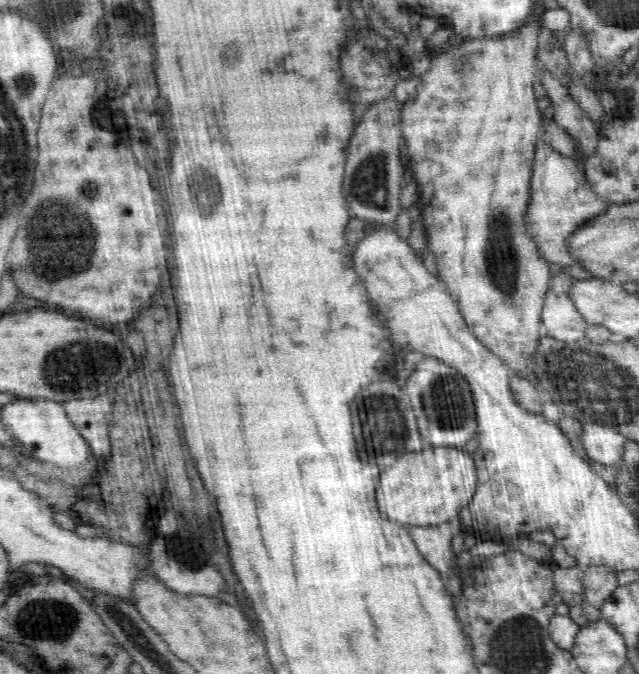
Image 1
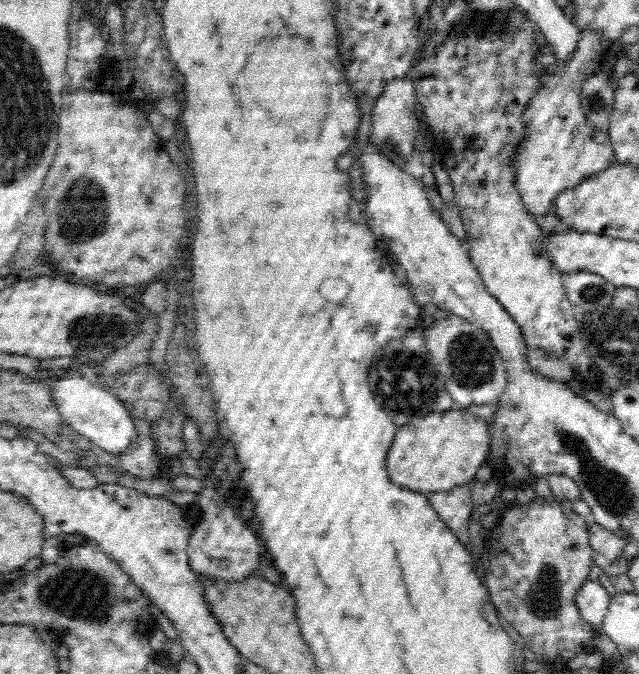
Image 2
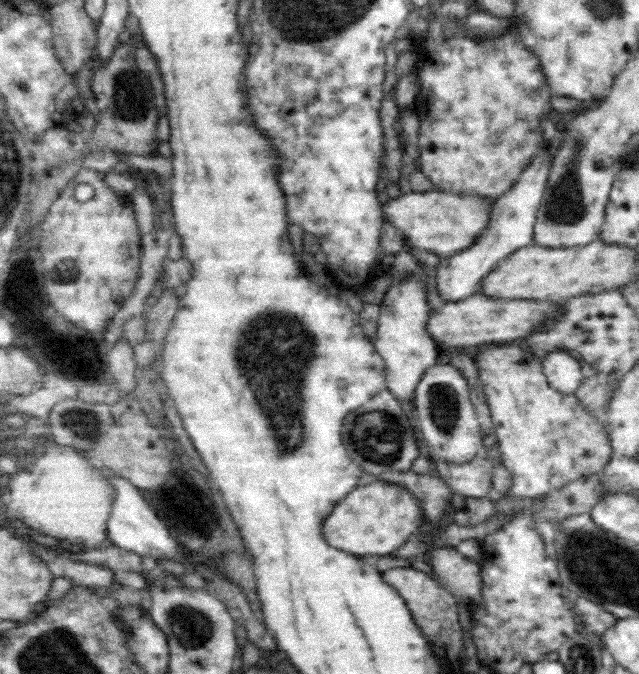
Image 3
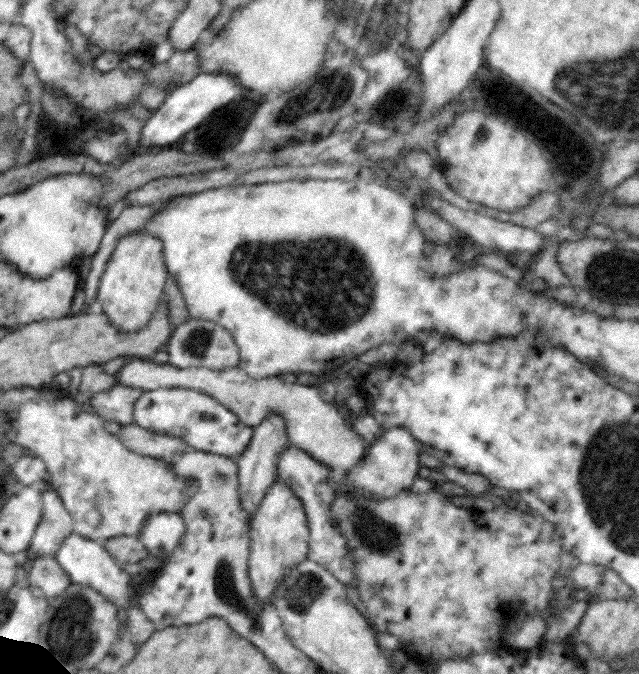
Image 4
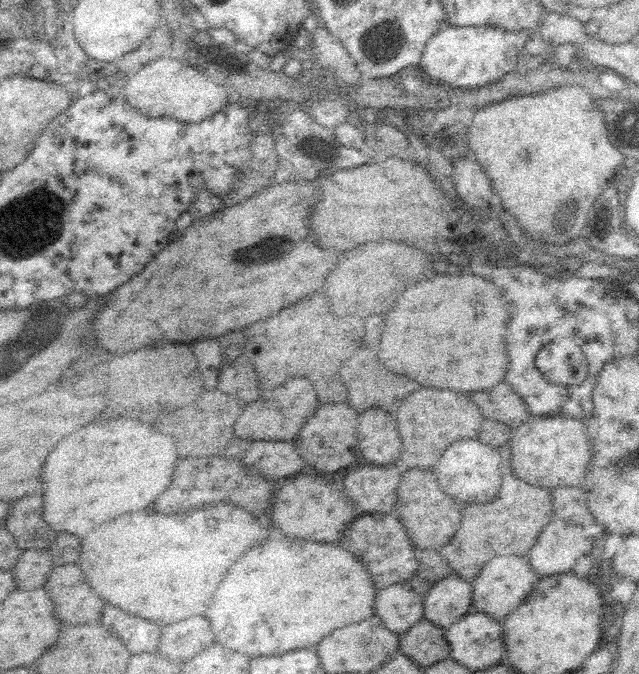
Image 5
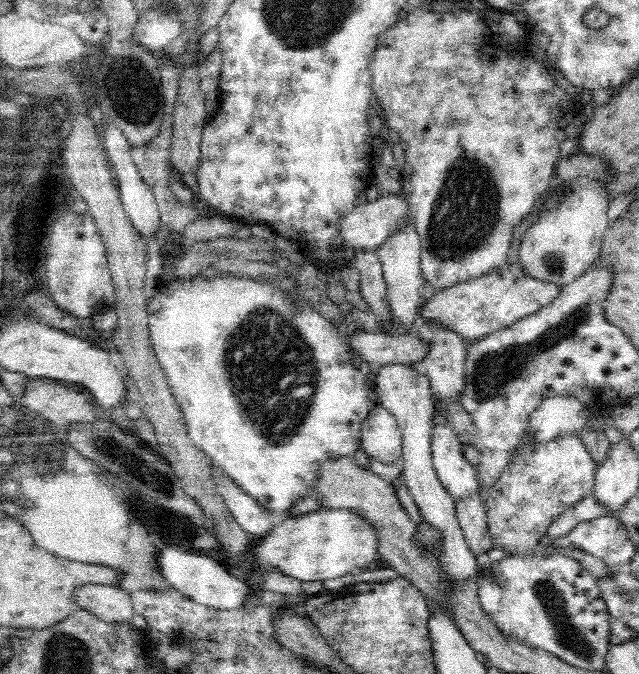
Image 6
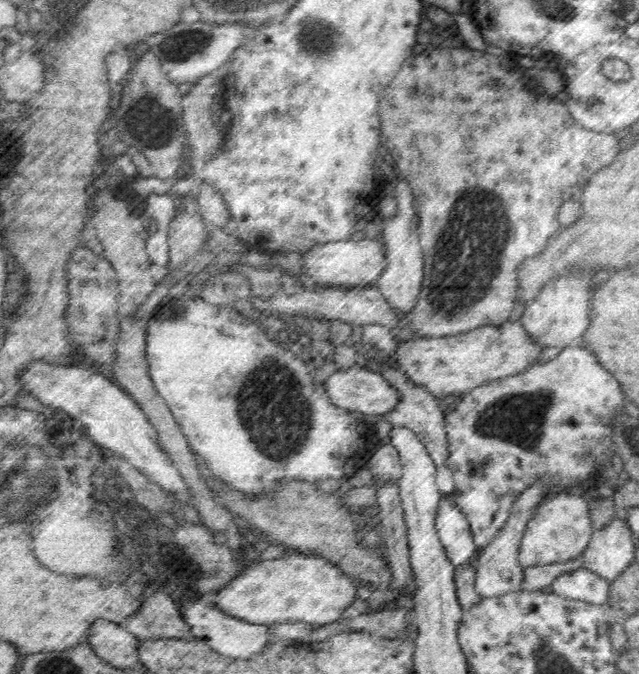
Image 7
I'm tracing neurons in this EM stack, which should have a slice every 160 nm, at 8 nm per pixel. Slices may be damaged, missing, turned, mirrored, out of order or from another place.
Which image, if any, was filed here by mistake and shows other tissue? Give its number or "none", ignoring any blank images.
5

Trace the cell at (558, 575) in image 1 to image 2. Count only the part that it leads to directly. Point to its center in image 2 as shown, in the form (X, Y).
(607, 550)

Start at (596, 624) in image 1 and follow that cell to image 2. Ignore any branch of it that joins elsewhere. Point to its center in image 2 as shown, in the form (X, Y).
(628, 620)

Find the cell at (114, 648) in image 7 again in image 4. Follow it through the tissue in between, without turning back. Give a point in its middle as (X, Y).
(202, 8)

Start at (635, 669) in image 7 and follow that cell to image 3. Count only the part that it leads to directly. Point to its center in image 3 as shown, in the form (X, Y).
(623, 577)

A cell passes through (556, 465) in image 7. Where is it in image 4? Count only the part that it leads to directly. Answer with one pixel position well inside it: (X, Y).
(205, 574)

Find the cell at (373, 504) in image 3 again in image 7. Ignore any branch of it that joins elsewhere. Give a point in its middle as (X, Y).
(298, 589)

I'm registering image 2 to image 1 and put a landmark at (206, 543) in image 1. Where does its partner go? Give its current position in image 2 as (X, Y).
(232, 499)

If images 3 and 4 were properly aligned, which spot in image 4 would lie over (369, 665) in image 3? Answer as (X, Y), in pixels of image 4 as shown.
(3, 238)

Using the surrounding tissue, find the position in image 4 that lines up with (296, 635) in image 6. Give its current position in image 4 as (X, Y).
(62, 186)

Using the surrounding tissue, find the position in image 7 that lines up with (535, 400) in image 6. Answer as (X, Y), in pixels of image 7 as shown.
(539, 442)

